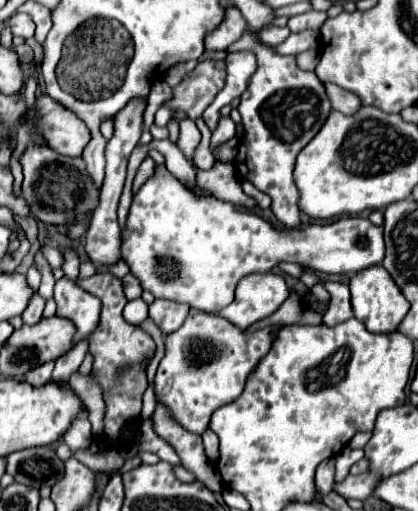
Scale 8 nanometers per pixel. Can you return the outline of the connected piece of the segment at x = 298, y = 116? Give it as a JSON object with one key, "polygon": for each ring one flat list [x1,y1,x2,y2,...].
{"polygon":[[250,28,242,34,242,38,234,44,238,50,252,50,258,58,258,70,256,74,252,74,250,84,246,88,246,92,240,98,240,106,238,112,242,116,242,124,244,124,244,134,240,138,238,144,238,154,234,158,234,168,238,172,238,176,244,180,250,180,258,190,266,192,272,198,272,212,276,214,276,218,286,226,286,228,298,228,300,226,300,192,294,184,292,172,294,172,294,162,296,156,300,154,300,150,316,136,316,132,320,130,320,126,324,124,324,120,328,118,332,106,330,100,324,92,324,84,316,78,314,72,302,70,296,64,296,56,284,56,278,54,274,50,270,50,268,46,264,46,258,38,256,32]]}

